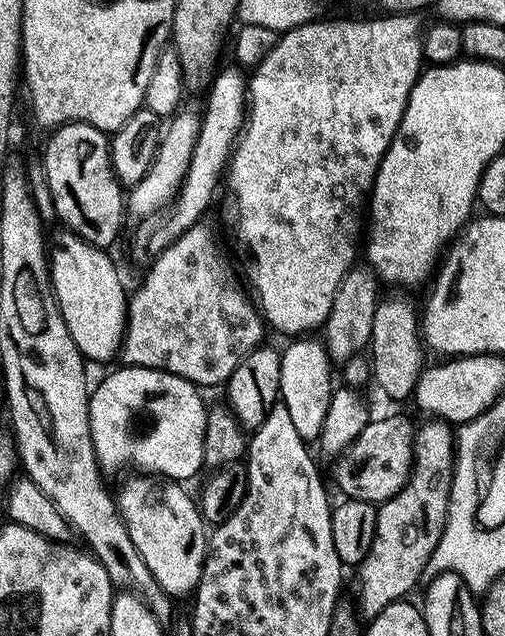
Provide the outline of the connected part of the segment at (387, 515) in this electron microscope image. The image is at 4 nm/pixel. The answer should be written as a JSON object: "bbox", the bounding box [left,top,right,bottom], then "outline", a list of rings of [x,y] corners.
{"bbox":[359,417,457,618],"outline":[[[440,417],[426,420],[424,427],[418,428],[415,437],[415,466],[406,485],[393,498],[389,498],[377,509],[377,529],[373,545],[359,564],[359,599],[366,618],[379,615],[389,604],[402,600],[419,577],[424,576],[427,563],[436,549],[448,519],[448,506],[451,504],[451,479],[455,475],[455,456],[457,454],[457,435],[452,424]]]}

